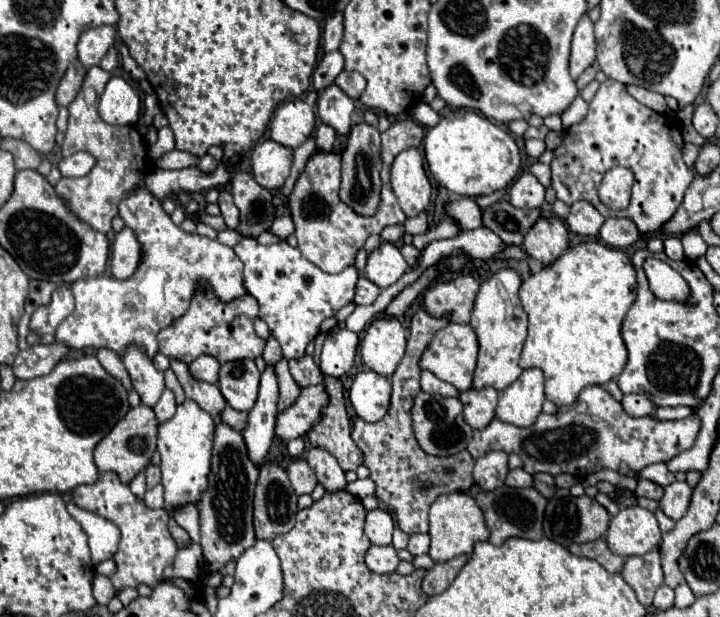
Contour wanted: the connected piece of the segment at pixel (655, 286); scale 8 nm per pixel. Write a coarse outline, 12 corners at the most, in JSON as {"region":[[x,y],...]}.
{"region":[[648,258],[644,272],[656,298],[688,302],[688,282],[666,262]]}

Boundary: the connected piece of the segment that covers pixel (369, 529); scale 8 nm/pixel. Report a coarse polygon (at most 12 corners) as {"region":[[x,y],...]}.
{"region":[[388,510],[366,516],[366,536],[372,544],[392,544],[394,520]]}

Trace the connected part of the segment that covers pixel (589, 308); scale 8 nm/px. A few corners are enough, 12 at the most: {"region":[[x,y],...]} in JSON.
{"region":[[582,242],[522,282],[520,368],[572,406],[626,366],[636,272]]}

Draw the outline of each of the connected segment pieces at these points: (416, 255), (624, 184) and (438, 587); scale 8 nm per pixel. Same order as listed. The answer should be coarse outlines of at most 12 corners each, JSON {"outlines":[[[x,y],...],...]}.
{"outlines":[[[402,246],[408,266],[416,266],[422,254],[416,246]],[[632,170],[606,172],[598,194],[608,208],[630,204]],[[456,556],[428,570],[422,590],[442,594],[470,556]]]}

